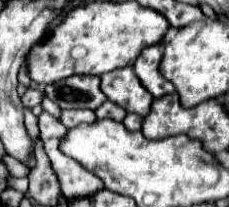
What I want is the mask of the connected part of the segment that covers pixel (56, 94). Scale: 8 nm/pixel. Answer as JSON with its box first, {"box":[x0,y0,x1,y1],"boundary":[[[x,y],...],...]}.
{"box":[45,75,107,109],"boundary":[[[73,75],[45,87],[45,95],[61,109],[97,109],[107,101],[101,91],[101,79],[91,75]]]}

